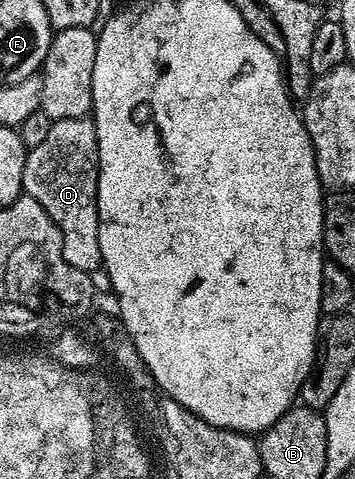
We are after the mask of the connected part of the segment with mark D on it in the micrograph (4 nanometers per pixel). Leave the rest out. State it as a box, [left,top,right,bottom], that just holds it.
[23,117,102,272]

